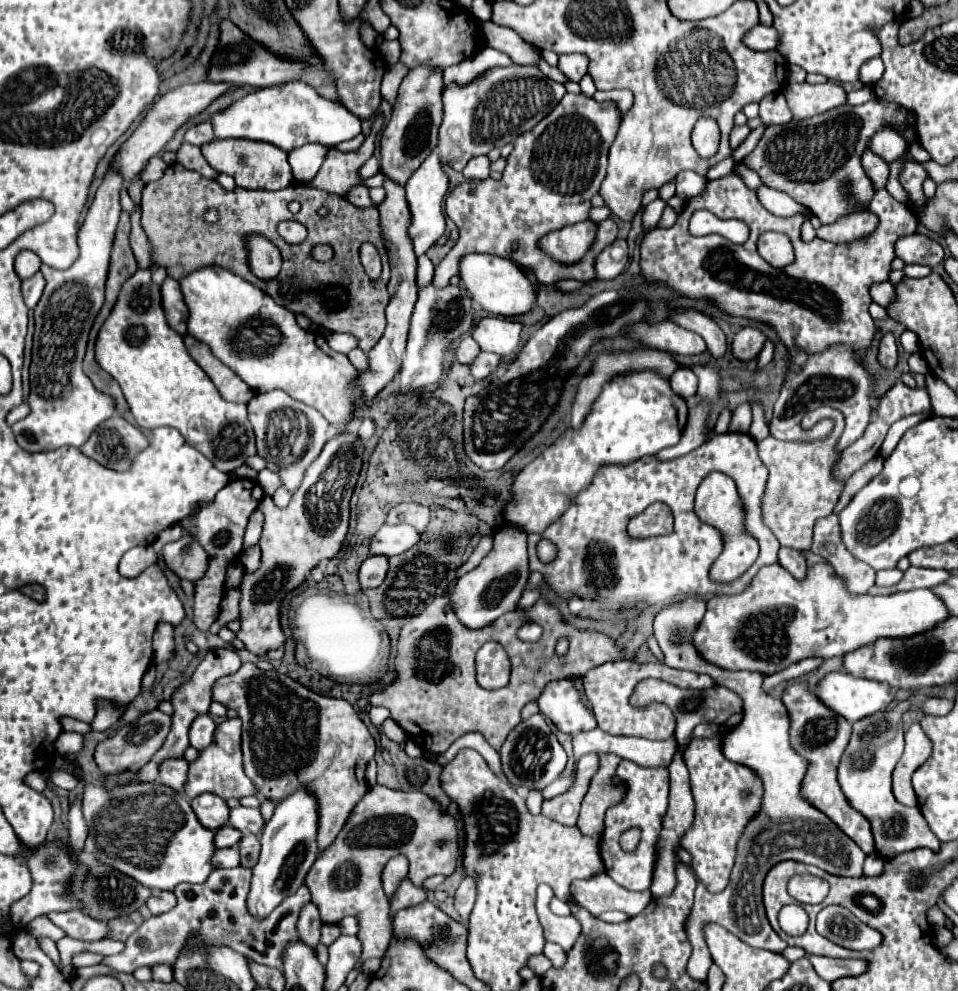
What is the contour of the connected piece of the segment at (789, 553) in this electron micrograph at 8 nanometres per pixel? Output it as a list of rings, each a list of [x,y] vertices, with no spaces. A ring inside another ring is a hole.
[[[780,548],[780,554],[778,554],[778,562],[798,580],[806,578],[806,560],[802,556],[802,552],[798,550],[792,550],[792,548]]]

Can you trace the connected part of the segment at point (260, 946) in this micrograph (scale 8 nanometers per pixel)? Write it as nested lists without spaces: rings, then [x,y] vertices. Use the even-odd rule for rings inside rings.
[[[238,866],[232,870],[218,868],[214,870],[204,884],[182,884],[176,886],[174,894],[178,898],[176,908],[162,916],[150,916],[144,924],[128,938],[126,950],[116,956],[106,956],[104,964],[114,968],[116,972],[134,972],[140,966],[154,964],[174,964],[182,948],[198,938],[204,946],[230,946],[238,954],[248,960],[262,962],[264,966],[274,966],[282,970],[284,966],[284,948],[298,940],[298,914],[306,902],[310,902],[310,890],[306,884],[298,888],[298,892],[270,914],[270,920],[258,920],[246,910],[246,896],[250,892],[252,870]]]

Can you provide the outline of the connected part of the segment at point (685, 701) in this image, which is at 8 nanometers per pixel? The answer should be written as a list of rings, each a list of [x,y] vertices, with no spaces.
[[[644,680],[638,684],[634,696],[632,696],[632,704],[634,706],[646,706],[650,702],[664,702],[672,708],[674,716],[676,716],[676,738],[678,738],[678,744],[680,746],[686,746],[690,740],[692,740],[692,730],[702,724],[702,722],[712,722],[712,724],[724,724],[732,714],[740,714],[742,712],[742,698],[724,688],[724,686],[712,686],[712,688],[706,688],[706,690],[682,690],[682,688],[676,688],[672,684],[666,684],[662,680]]]

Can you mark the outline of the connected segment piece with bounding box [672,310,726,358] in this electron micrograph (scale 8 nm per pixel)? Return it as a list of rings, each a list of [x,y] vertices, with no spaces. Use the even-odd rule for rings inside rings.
[[[682,310],[682,312],[674,314],[672,320],[676,324],[680,324],[682,328],[700,334],[706,340],[710,354],[714,358],[722,358],[722,354],[726,352],[726,334],[722,332],[722,328],[712,318],[698,314],[694,310]]]

